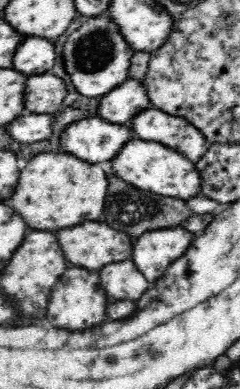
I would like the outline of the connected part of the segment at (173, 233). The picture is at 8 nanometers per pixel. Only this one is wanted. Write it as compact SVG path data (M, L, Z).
M182 225L177 229L152 230L135 241L131 259L150 282L155 282L165 275L169 265L185 255L195 239L195 233Z

